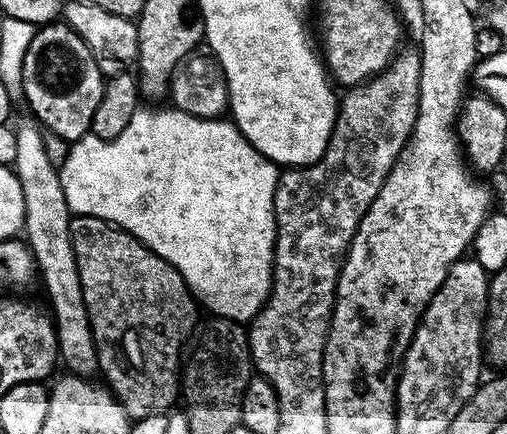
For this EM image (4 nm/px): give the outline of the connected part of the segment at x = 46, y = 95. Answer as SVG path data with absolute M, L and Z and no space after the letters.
M51 22L35 31L24 54L22 96L34 111L33 119L51 137L73 142L90 132L92 114L100 106L103 83L104 77L100 66L96 66L96 58L92 58L92 50L74 27L65 22Z

